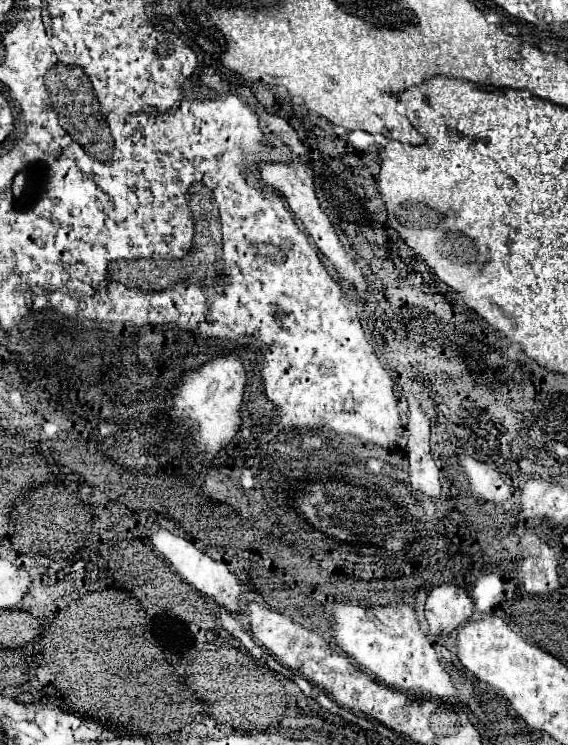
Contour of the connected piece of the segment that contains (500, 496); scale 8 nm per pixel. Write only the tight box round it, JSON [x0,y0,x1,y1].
[466,459,512,503]

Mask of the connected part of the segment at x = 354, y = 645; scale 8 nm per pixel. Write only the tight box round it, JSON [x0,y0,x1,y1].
[332,603,456,699]

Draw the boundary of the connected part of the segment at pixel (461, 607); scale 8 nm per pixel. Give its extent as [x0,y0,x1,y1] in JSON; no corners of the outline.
[426,583,474,637]

